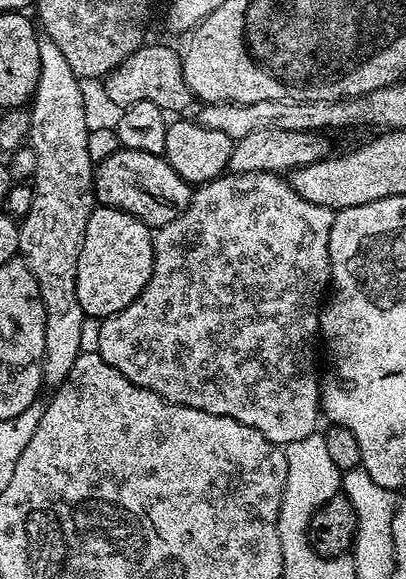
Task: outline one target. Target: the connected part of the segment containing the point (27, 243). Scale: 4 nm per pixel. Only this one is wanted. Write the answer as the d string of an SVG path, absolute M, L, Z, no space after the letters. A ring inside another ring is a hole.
M38 35L40 73L36 93L30 101L28 140L36 155L34 202L19 221L19 255L30 266L42 290L42 306L46 310L46 354L44 355L44 384L55 390L70 374L70 366L81 354L84 311L78 302L78 254L86 234L86 222L98 207L92 185L94 161L86 150L90 123L84 109L84 92L79 76L70 70L70 62L52 39Z

